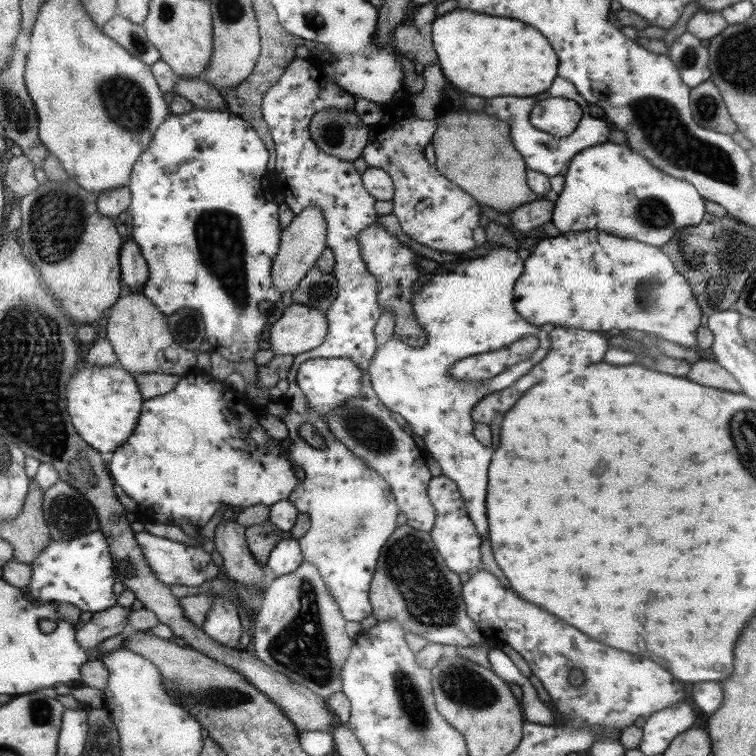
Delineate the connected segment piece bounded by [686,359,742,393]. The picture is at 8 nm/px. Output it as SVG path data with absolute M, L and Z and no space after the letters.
M700 359L692 363L686 376L688 376L688 380L696 381L696 384L724 389L726 392L742 393L742 385L739 381L716 360Z

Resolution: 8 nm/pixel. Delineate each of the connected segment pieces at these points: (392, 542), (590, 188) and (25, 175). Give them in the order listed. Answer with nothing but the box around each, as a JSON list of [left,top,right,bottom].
[[371,524,489,649],[551,141,704,246],[7,155,40,198]]

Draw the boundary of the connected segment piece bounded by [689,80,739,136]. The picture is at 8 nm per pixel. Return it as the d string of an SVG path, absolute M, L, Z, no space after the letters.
M712 81L696 86L690 91L691 113L696 124L732 136L739 130L726 108L722 95Z

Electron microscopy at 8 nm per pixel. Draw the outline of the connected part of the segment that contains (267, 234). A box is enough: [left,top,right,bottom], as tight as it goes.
[126,108,280,362]

